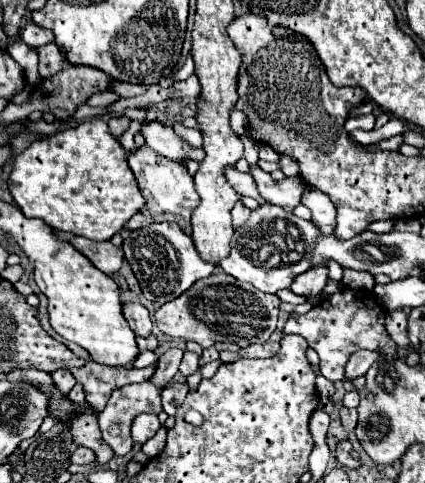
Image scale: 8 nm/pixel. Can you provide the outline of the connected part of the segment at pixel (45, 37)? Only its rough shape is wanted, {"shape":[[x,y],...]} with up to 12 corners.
{"shape":[[26,23],[20,37],[30,47],[54,43],[54,33]]}

